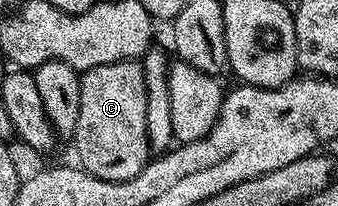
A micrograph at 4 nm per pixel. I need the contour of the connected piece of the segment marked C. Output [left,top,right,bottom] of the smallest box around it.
[74,60,150,180]

